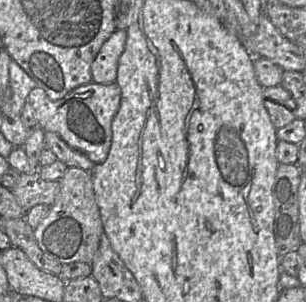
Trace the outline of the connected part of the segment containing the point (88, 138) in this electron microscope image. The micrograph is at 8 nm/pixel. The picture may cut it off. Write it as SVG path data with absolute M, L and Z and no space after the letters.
M91 83L76 87L63 98L51 100L36 86L27 100L35 111L38 126L45 132L54 132L73 150L86 155L93 163L101 164L108 157L112 143L112 121L121 103L121 90L116 83Z

